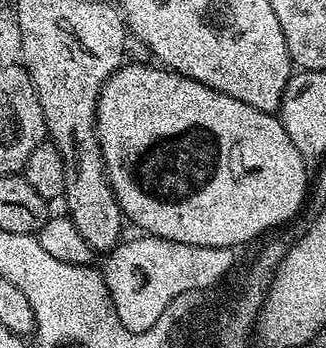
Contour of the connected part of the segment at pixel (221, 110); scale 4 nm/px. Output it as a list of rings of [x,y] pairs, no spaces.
[[[129,63],[120,66],[118,71],[114,71],[106,79],[99,89],[99,103],[95,106],[95,132],[103,154],[107,180],[111,182],[115,199],[128,224],[136,223],[141,229],[140,232],[154,235],[157,239],[168,239],[202,247],[239,249],[242,243],[265,234],[270,227],[282,228],[302,212],[309,194],[309,171],[307,175],[309,163],[301,153],[297,153],[297,145],[289,141],[289,133],[285,133],[278,114],[253,109],[253,105],[245,105],[245,101],[237,101],[237,97],[229,97],[201,81],[193,81],[162,66],[146,67],[143,63]]]

